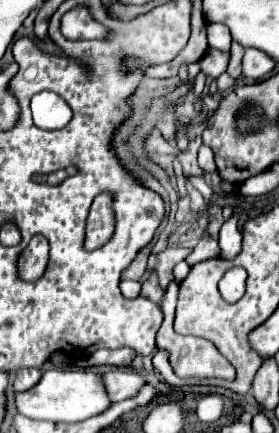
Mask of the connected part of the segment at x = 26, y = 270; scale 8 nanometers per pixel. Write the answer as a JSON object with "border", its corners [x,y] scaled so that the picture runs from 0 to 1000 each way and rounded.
{"border":[[[133,540],[111,550],[97,573],[68,587],[68,600],[61,600],[68,642],[82,642],[90,651],[125,651],[161,628],[168,600],[176,600],[168,596],[168,554],[147,540]]]}

